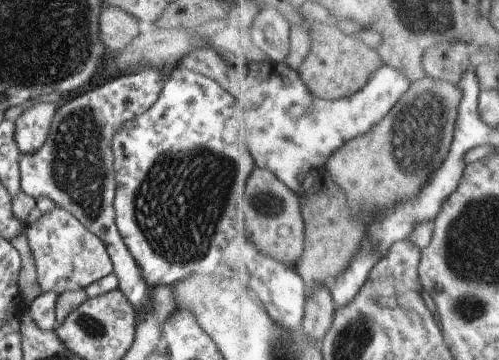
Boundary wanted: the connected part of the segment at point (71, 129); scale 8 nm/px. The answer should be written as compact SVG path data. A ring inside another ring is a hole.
M144 64L144 68L137 73L126 73L118 75L117 78L110 79L86 91L83 95L78 95L66 101L56 108L48 133L44 141L33 152L19 152L19 188L24 195L32 199L38 197L48 197L61 210L68 212L76 221L82 224L90 233L93 233L105 245L108 257L111 261L111 272L118 278L118 290L135 309L136 316L147 312L150 309L151 290L146 282L140 277L136 264L132 256L128 253L120 234L115 226L115 213L113 210L113 197L115 196L115 181L113 174L113 155L111 141L113 135L119 127L131 119L142 115L158 99L163 81L156 67Z

